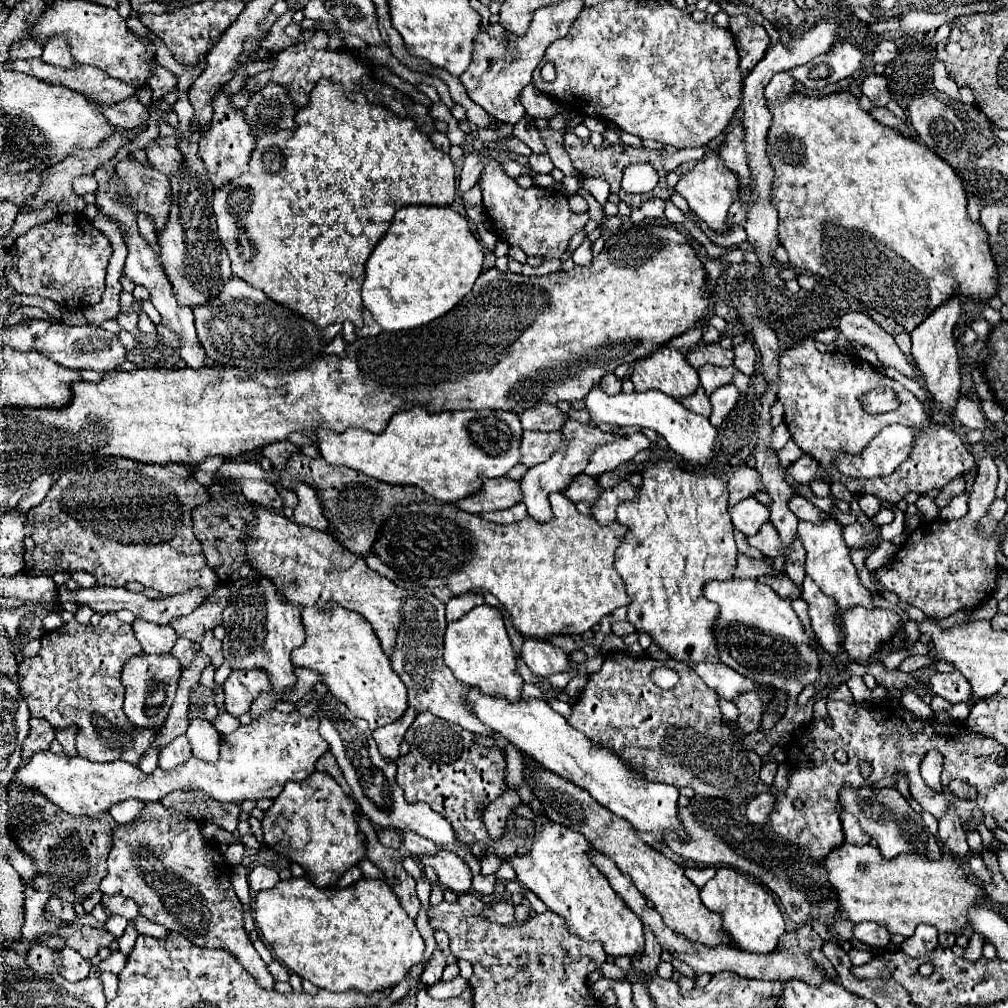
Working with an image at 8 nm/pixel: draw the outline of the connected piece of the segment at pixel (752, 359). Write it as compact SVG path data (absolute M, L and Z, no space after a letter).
M744 341L742 345L734 347L734 367L740 369L744 375L752 375L756 367L756 351L752 341Z

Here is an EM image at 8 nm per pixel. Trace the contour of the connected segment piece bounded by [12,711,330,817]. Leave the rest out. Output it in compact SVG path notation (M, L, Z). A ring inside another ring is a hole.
M268 711L260 719L250 725L238 727L232 735L222 737L222 757L218 763L210 765L190 757L182 769L162 771L156 769L152 775L142 773L138 767L126 761L112 763L92 763L84 757L68 757L56 755L50 749L38 751L30 761L16 769L14 783L18 787L28 787L48 801L58 805L68 815L90 815L96 817L102 811L108 811L110 805L126 799L140 801L158 801L168 793L180 789L202 789L210 797L226 803L226 801L258 801L258 799L274 799L284 789L288 781L302 781L314 771L314 763L320 755L324 755L330 747L322 741L318 733L318 715L302 717L298 711L280 713Z

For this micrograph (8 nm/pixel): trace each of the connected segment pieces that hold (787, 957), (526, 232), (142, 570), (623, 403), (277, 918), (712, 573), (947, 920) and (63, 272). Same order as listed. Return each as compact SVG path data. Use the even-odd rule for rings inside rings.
M590 845L588 849L588 857L590 861L606 875L606 879L610 881L610 887L618 893L618 897L622 897L622 901L626 901L626 905L642 919L644 925L650 927L650 931L654 933L658 945L662 949L668 949L672 953L672 957L684 961L684 963L690 963L690 967L694 969L696 975L702 975L702 973L720 973L720 971L734 971L738 975L744 975L744 977L752 977L752 979L764 979L764 981L772 981L772 979L780 979L780 981L786 981L786 979L800 979L808 985L814 985L818 987L824 979L832 981L836 979L836 973L830 965L830 961L826 959L822 952L822 946L824 940L810 925L803 925L798 929L785 932L778 941L778 947L768 953L768 955L756 955L756 953L746 953L742 949L736 949L732 945L718 945L718 947L706 947L706 945L698 945L698 943L692 943L692 941L686 941L684 937L678 937L676 933L672 933L672 929L666 929L666 925L662 923L662 917L656 909L650 909L644 895L632 885L630 877L624 877L620 873L620 869L616 867L616 863L612 859L608 859L606 855L602 855L598 849L594 849Z
M490 159L484 167L480 187L484 195L484 209L488 217L492 219L494 233L498 235L498 239L510 245L522 247L528 257L530 255L540 257L540 259L560 257L568 249L572 235L584 229L590 219L588 213L574 213L568 207L566 195L556 189L550 189L550 187L544 189L536 185L530 189L522 189L520 185L516 185L512 177L508 177L500 169L498 161L494 159Z
M96 457L90 459L82 465L78 465L76 469L64 473L58 477L58 481L52 485L52 489L48 491L48 495L44 497L44 501L38 507L30 509L30 523L34 525L34 533L30 537L34 537L34 549L24 553L24 571L30 575L52 575L56 571L66 571L66 573L74 573L74 571L86 571L92 573L98 579L98 585L108 585L108 587L124 587L130 581L138 581L144 587L156 589L164 595L178 595L178 593L186 593L194 587L204 589L206 593L214 593L218 587L218 575L214 573L214 569L208 567L206 557L202 553L202 545L200 541L194 537L192 531L192 509L198 507L200 503L208 501L208 493L206 487L200 485L194 479L194 473L180 463L170 463L170 465L148 465L148 463L140 463L140 461L132 461L132 459L122 459L122 457Z
M598 385L590 389L586 395L586 409L590 411L590 417L596 425L610 423L618 427L648 427L660 433L670 449L682 457L690 467L710 467L714 459L714 441L716 441L717 429L712 423L682 407L676 399L664 395L662 391L644 391L644 393L618 393L618 395L606 395Z
M292 877L280 881L272 889L264 889L254 901L254 919L262 939L272 947L274 957L278 957L290 971L308 979L326 991L360 991L376 993L398 985L412 965L420 963L424 953L424 941L416 929L414 919L406 917L398 897L386 885L386 881L358 879L354 885L344 889L320 889L312 885L306 877Z
M660 461L654 465L654 469L644 469L642 471L642 487L640 487L640 497L636 501L628 501L628 503L622 503L618 507L618 523L626 525L630 531L628 535L624 537L624 541L620 543L620 547L616 549L616 559L614 559L614 567L616 571L620 573L620 577L624 579L626 583L626 591L632 599L632 603L628 605L628 621L636 627L636 631L642 631L642 633L648 633L652 637L652 643L656 643L664 653L668 653L672 659L676 661L682 661L686 665L690 663L700 663L700 661L708 661L708 663L718 663L720 657L718 657L718 647L716 647L716 637L714 637L714 627L716 627L716 619L720 615L720 609L718 605L714 605L712 601L708 601L704 597L704 585L718 579L718 581L728 581L734 577L734 563L736 563L736 555L738 555L738 549L736 549L736 543L734 543L734 527L732 527L732 521L730 521L730 515L726 511L728 507L728 489L726 489L726 481L724 479L718 479L716 475L712 475L710 471L704 471L704 469L684 469L680 467L678 461Z
M844 843L824 859L824 867L838 893L840 911L846 911L852 923L876 921L904 937L912 937L920 923L934 925L940 933L958 933L968 925L968 909L984 901L982 889L966 877L964 867L948 851L942 851L938 859L900 853L888 861L872 845ZM860 865L868 869L860 871Z
M64 213L20 235L4 257L2 273L16 293L40 295L56 301L60 307L82 309L102 299L110 255L110 241L82 213Z

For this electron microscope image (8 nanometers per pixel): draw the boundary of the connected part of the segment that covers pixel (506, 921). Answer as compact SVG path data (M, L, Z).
M498 901L498 903L488 903L484 909L484 915L494 921L494 923L502 923L502 925L512 925L514 923L514 905L508 901Z

